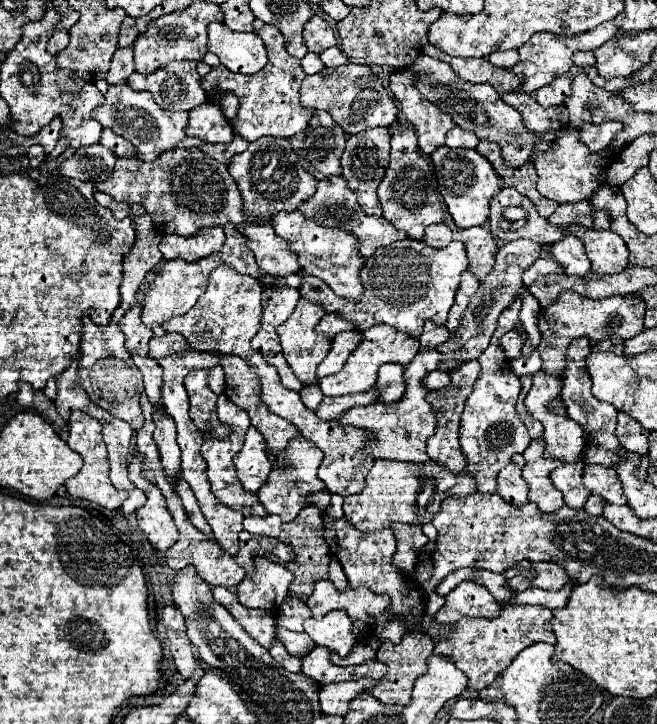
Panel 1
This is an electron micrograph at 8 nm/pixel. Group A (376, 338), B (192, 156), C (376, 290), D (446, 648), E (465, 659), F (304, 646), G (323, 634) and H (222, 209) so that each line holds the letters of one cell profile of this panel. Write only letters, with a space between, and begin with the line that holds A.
A
B H
C
D E
F
G

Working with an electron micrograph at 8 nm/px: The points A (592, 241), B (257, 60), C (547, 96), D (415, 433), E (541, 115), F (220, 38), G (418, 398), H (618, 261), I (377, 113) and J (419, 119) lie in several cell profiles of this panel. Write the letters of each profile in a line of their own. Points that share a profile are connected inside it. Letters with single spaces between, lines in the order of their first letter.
A H
B F
C
D G
E
I
J

